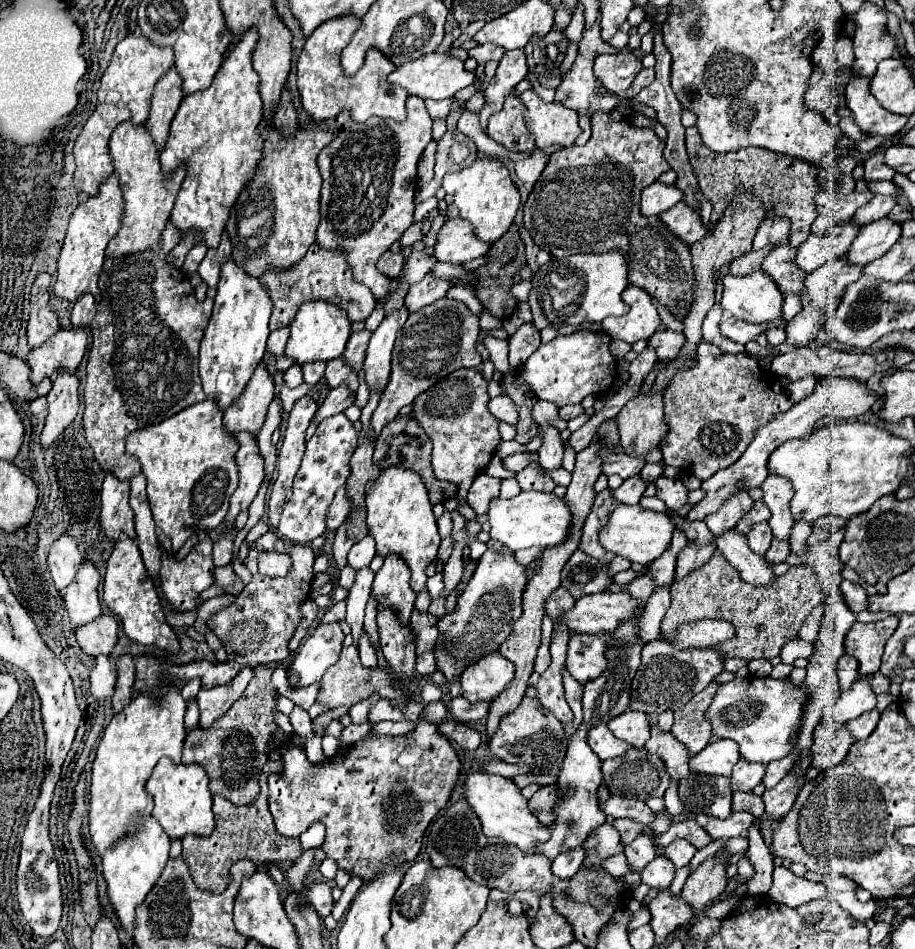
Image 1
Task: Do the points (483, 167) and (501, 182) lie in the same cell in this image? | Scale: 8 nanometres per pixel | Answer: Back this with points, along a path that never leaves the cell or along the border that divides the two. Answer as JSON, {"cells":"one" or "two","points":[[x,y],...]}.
{"cells":"one","points":[[488,173],[498,187]]}

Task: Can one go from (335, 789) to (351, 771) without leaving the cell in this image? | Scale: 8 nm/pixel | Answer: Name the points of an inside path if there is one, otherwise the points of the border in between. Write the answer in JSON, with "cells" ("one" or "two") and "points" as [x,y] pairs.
{"cells":"one","points":[[331,784]]}

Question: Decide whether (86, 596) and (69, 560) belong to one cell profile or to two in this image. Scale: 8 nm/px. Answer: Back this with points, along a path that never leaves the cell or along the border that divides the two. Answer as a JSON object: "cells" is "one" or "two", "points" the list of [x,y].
{"cells":"two","points":[[62,593],[75,578],[85,557]]}

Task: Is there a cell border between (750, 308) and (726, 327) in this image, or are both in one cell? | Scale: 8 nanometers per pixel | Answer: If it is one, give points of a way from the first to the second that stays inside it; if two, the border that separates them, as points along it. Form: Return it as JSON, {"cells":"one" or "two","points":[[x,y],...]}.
{"cells":"two","points":[[726,316],[735,316],[736,318],[744,319],[745,321],[754,324],[766,324],[768,322],[780,319],[782,316]]}

